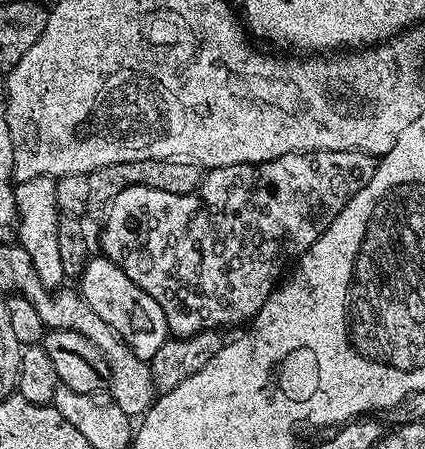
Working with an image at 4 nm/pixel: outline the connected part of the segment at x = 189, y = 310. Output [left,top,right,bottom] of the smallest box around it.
[99,152,377,337]

